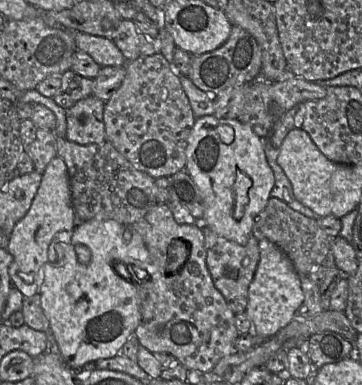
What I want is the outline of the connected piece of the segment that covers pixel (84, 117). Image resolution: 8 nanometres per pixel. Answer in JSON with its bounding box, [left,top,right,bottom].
[65,95,106,145]

